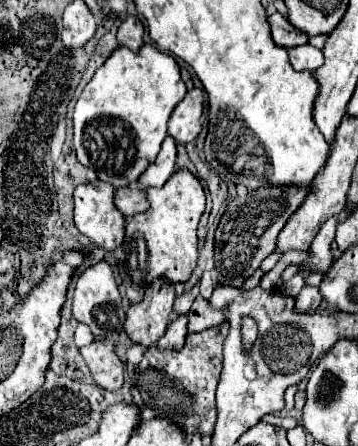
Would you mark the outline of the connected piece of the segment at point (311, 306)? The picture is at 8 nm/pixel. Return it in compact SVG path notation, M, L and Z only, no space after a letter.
M304 287L300 291L300 295L296 297L294 309L296 309L296 313L304 315L304 313L310 313L310 311L316 311L320 307L320 303L322 303L322 297L318 293L318 287Z

